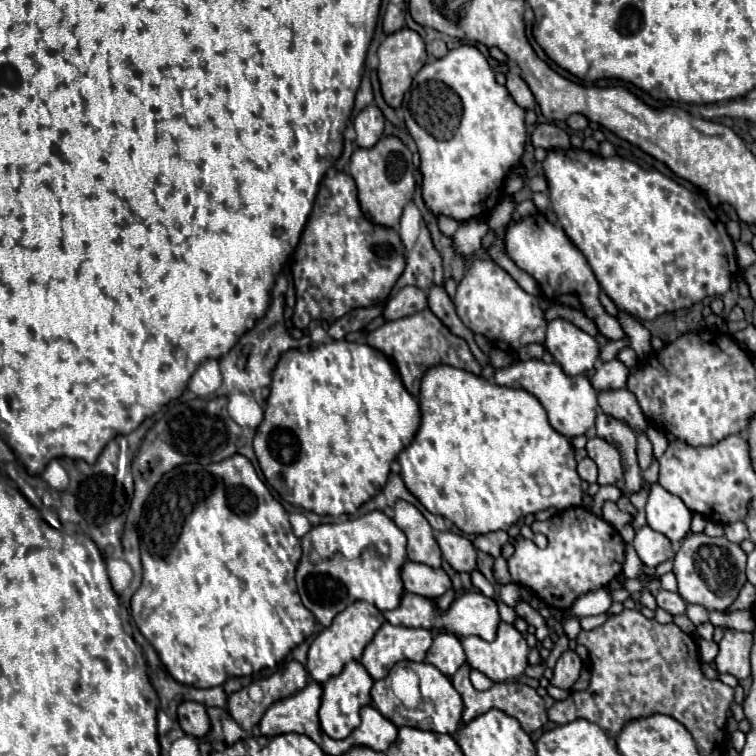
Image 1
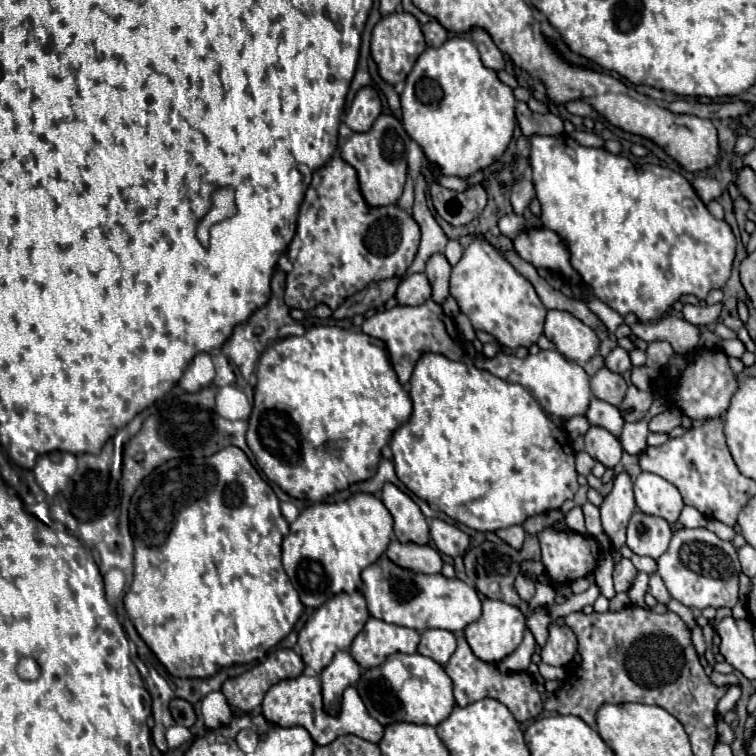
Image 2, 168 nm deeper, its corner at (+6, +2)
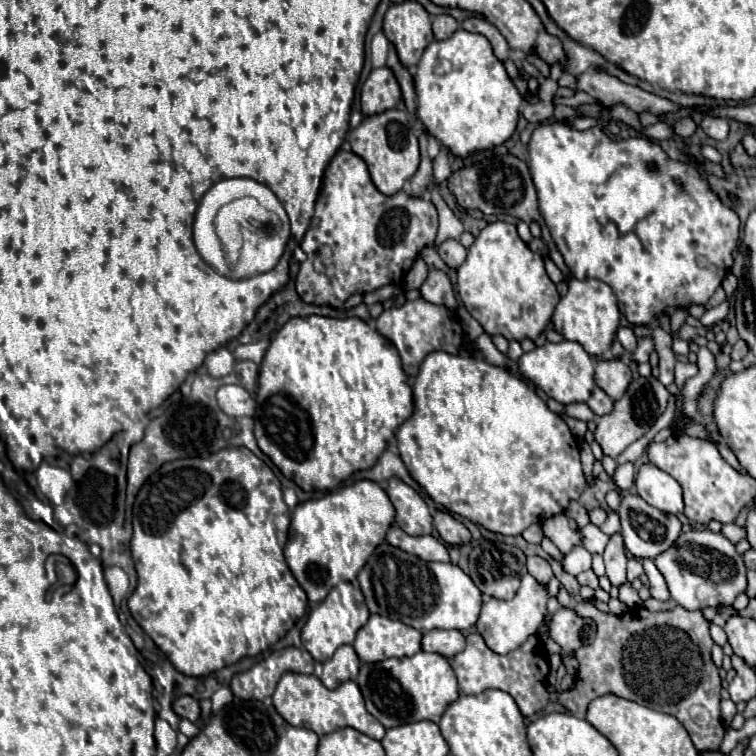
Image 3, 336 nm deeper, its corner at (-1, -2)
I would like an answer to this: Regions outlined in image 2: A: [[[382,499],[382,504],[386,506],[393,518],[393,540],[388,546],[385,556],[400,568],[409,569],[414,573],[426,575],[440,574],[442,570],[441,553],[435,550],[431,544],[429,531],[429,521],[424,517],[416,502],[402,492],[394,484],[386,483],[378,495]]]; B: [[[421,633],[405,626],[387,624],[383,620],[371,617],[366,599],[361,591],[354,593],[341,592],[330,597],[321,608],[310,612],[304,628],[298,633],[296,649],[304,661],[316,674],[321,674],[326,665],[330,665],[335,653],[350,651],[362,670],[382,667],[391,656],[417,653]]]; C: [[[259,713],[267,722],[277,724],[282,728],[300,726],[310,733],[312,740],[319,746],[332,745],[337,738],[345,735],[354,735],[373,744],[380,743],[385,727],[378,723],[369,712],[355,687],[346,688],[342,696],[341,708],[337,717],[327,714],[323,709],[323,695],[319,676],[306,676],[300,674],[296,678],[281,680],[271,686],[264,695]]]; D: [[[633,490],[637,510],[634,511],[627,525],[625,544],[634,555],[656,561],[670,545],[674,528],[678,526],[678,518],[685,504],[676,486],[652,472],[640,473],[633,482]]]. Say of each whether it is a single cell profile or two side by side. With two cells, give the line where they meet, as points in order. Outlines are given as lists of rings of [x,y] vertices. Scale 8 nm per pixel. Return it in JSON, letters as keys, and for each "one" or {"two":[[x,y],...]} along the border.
{"A":{"two":[[394,538],[401,543],[430,544]]},"B":{"two":[[370,616],[363,628],[351,641],[349,650]]},"C":"one","D":{"two":[[637,509],[650,515],[662,517],[673,528]]}}

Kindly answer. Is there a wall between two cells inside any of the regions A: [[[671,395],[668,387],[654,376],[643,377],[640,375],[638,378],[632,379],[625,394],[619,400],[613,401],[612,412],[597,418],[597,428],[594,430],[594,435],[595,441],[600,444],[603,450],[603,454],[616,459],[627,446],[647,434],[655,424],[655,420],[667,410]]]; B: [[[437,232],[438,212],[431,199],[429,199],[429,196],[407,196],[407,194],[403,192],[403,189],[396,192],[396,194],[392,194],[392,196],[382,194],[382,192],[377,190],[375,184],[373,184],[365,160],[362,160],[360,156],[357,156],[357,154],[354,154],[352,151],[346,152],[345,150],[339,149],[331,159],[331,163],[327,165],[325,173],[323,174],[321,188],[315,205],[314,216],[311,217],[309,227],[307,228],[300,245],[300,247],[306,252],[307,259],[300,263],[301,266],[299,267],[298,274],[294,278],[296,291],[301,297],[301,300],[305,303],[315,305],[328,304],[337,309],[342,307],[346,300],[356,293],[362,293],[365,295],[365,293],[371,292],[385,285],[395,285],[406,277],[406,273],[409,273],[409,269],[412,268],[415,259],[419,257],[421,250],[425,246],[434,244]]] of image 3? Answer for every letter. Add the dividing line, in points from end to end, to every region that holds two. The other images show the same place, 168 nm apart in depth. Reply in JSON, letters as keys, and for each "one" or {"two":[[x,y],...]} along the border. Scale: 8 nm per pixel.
{"A":"one","B":"one"}

